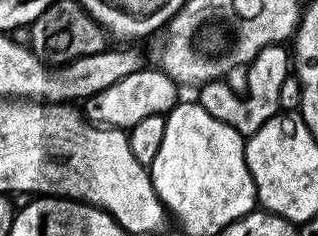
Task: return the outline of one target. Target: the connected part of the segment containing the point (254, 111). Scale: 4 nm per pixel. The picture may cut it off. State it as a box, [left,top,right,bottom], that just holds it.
[196,45,292,136]

